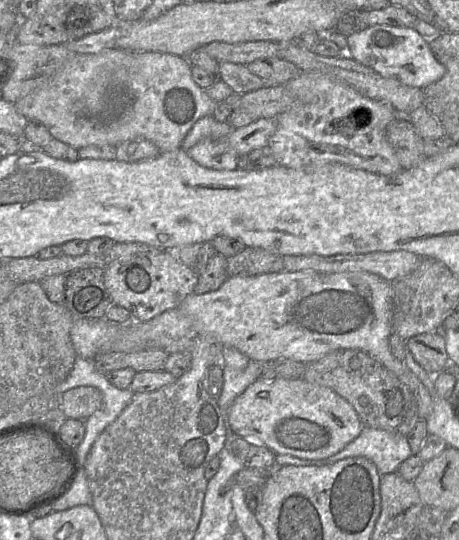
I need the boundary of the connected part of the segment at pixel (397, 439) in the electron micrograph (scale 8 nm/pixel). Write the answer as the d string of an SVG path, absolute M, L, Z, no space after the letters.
M364 426L361 433L338 453L324 459L303 459L289 454L276 455L276 464L326 465L338 460L364 456L371 460L381 475L398 471L400 464L413 455L406 435L396 430Z

